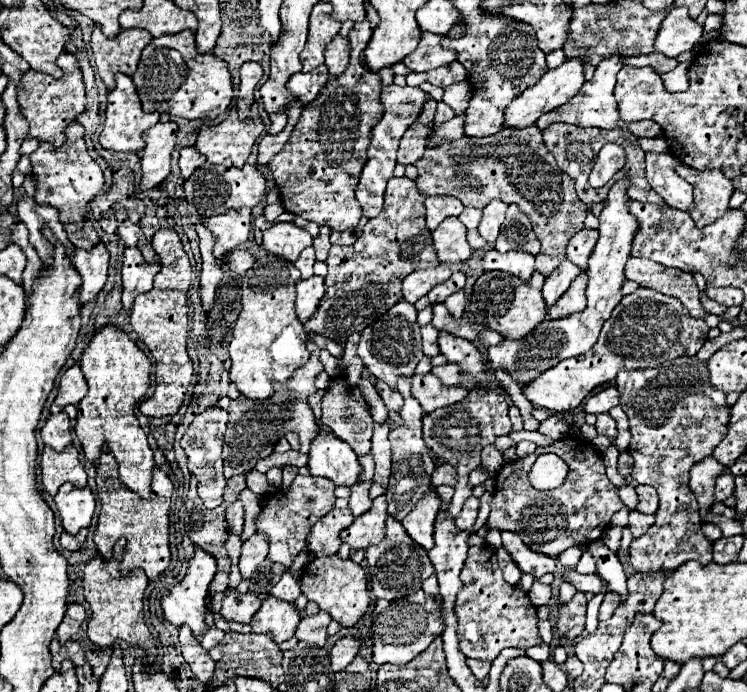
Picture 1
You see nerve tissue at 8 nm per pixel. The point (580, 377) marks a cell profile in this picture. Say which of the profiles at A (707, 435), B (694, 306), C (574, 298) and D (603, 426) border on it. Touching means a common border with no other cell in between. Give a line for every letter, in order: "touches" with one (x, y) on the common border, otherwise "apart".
A: touches (638, 369)
B: touches (673, 297)
C: apart
D: apart

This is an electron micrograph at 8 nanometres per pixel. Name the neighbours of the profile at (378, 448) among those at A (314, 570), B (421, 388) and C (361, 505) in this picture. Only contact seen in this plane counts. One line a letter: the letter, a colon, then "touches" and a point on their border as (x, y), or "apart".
A: apart
B: apart
C: touches (368, 490)

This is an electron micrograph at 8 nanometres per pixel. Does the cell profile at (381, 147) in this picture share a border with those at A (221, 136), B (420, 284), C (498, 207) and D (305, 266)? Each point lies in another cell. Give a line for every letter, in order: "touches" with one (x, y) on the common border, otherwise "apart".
A: apart
B: apart
C: apart
D: apart

